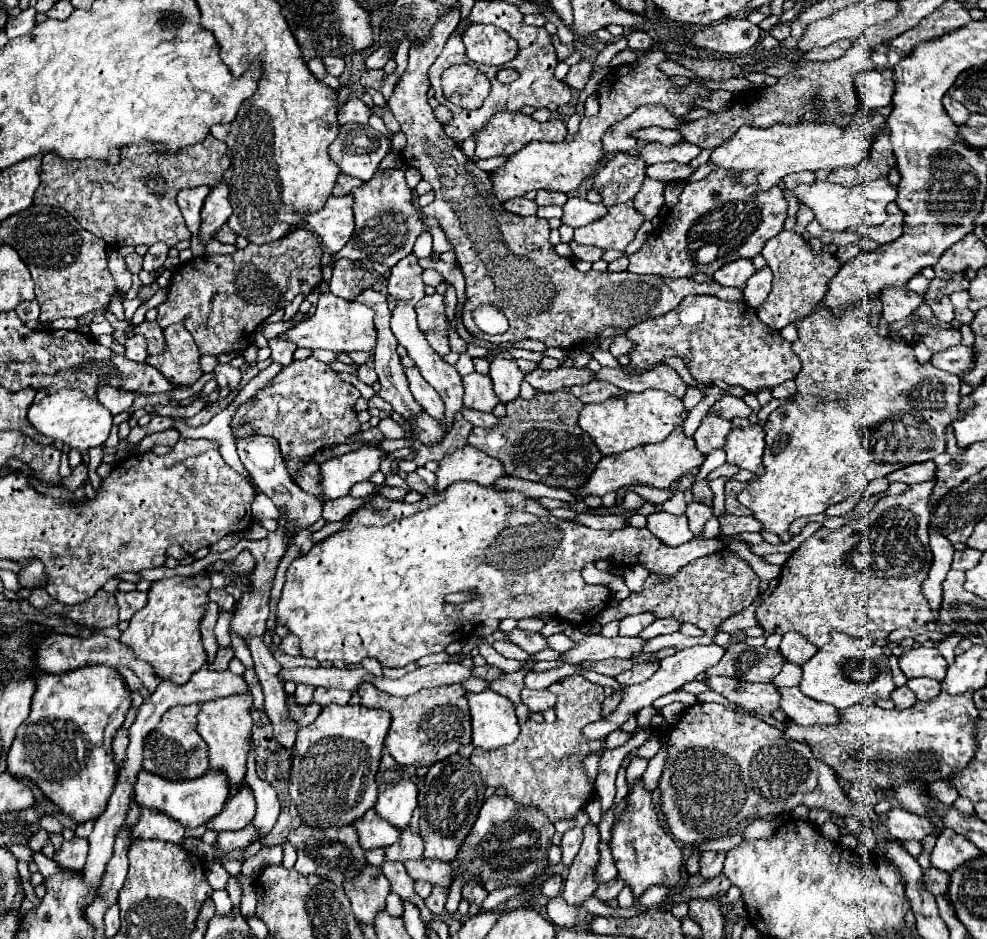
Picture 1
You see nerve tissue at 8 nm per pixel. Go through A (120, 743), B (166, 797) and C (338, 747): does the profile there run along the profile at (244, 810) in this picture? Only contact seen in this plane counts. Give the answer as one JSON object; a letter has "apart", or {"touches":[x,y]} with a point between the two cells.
{"A":"apart","B":{"touches":[221,810]},"C":"apart"}

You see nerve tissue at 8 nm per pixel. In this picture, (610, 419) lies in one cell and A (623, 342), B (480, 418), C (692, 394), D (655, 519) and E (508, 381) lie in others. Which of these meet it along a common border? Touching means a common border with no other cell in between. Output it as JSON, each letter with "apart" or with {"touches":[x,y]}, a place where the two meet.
{"A":"apart","B":"apart","C":{"touches":[683,406]},"D":"apart","E":"apart"}

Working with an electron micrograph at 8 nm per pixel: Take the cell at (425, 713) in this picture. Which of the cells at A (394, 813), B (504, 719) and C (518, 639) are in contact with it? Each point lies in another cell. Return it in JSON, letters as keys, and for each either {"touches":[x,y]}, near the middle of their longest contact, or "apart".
{"A":{"touches":[391,755]},"B":{"touches":[469,715]},"C":"apart"}

